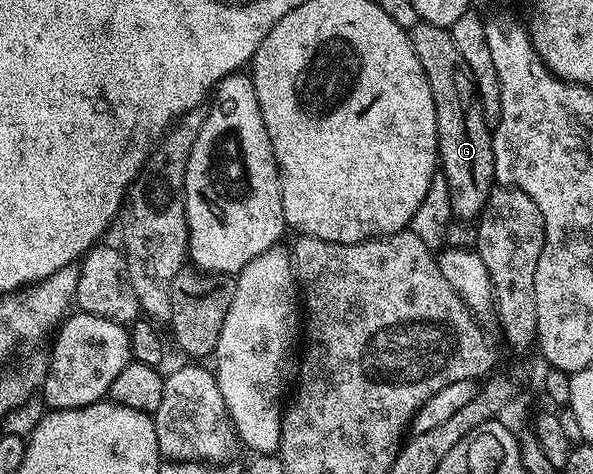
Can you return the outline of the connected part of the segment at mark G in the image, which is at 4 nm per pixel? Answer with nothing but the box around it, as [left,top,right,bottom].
[408,20,495,222]

